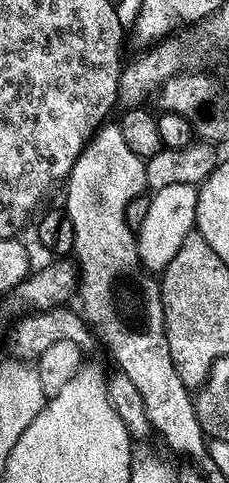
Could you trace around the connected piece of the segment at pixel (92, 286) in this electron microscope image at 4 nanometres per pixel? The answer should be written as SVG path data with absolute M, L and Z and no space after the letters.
M104 124L89 137L88 145L72 165L66 185L68 185L68 203L66 209L74 223L74 262L78 267L78 299L84 305L83 317L92 328L101 326L100 334L117 362L119 373L130 376L134 388L142 396L146 408L148 425L176 454L185 454L188 458L203 459L206 454L206 435L198 424L196 403L190 393L190 387L182 384L182 376L170 360L170 344L166 344L166 320L164 305L160 295L159 281L151 273L142 269L140 253L136 247L136 234L126 224L126 204L141 197L146 190L145 159L139 158L122 140L119 125Z

